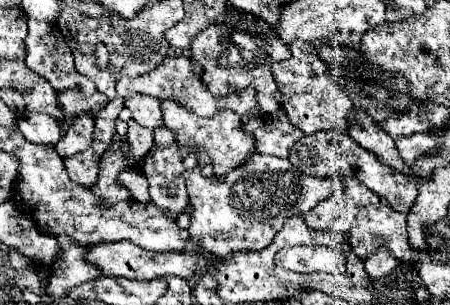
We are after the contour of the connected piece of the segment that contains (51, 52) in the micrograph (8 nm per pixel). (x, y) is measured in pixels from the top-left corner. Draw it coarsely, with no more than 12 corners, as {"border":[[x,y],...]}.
{"border":[[29,19],[25,63],[53,89],[95,83],[77,73],[55,25]]}

